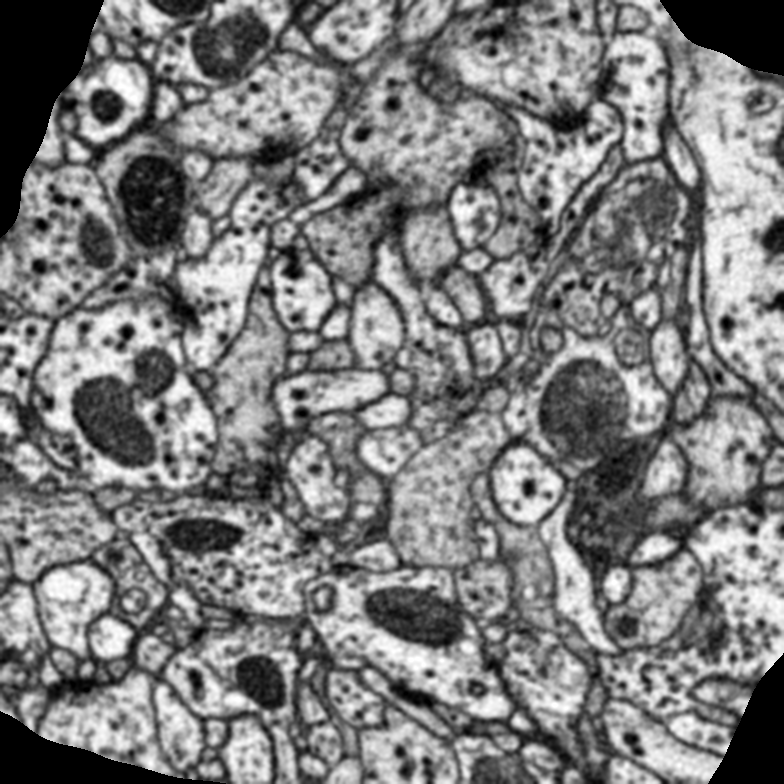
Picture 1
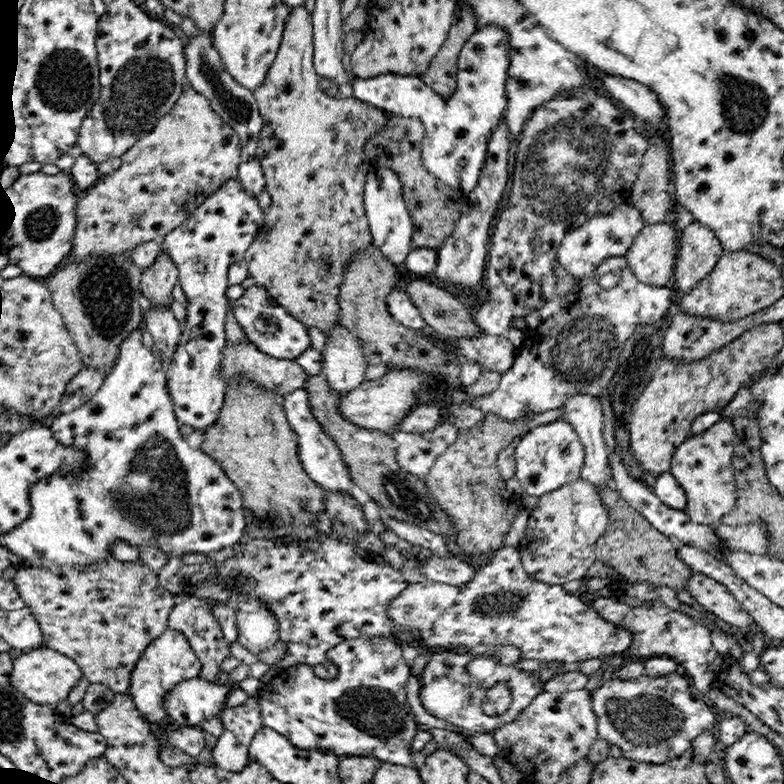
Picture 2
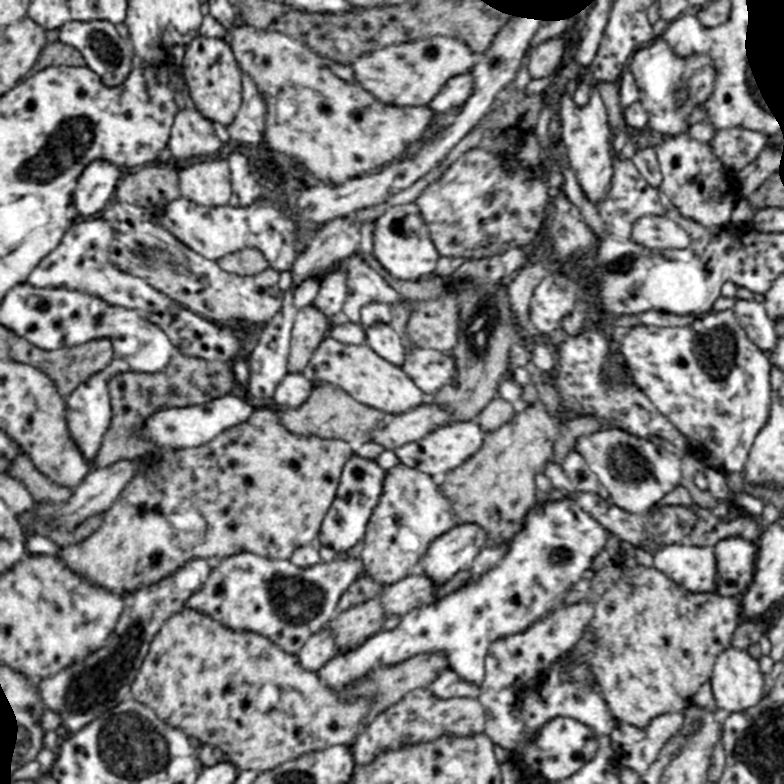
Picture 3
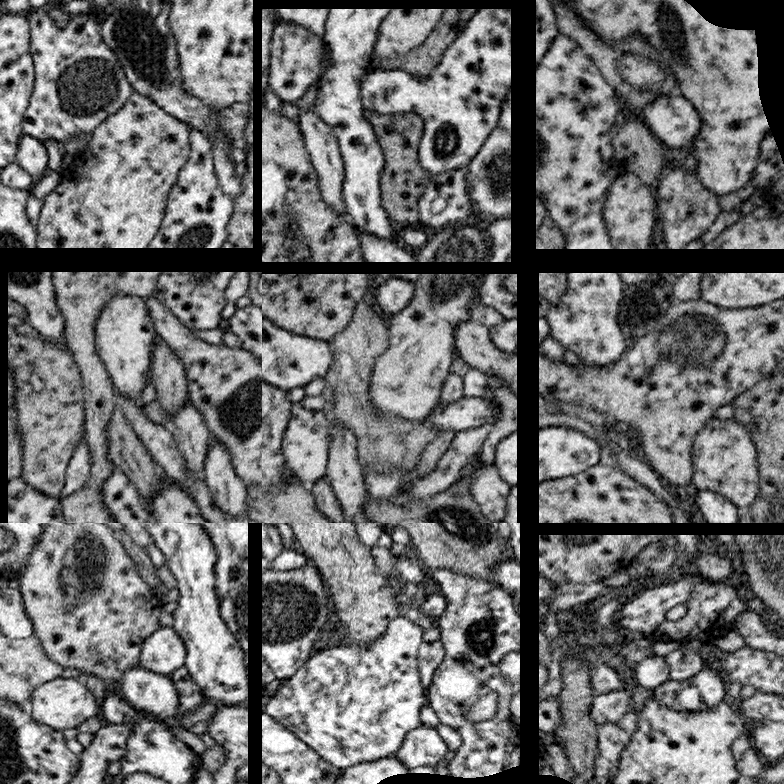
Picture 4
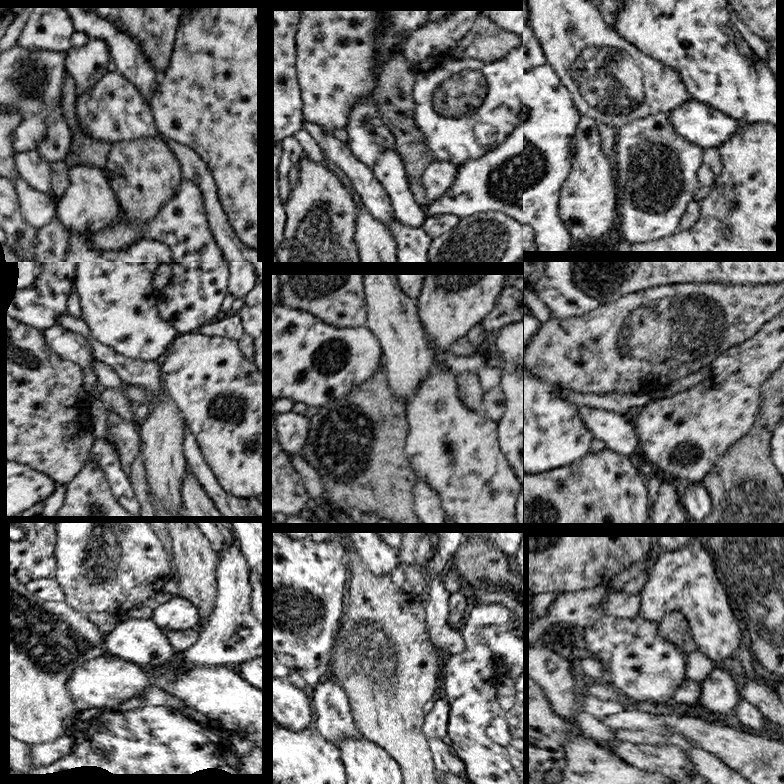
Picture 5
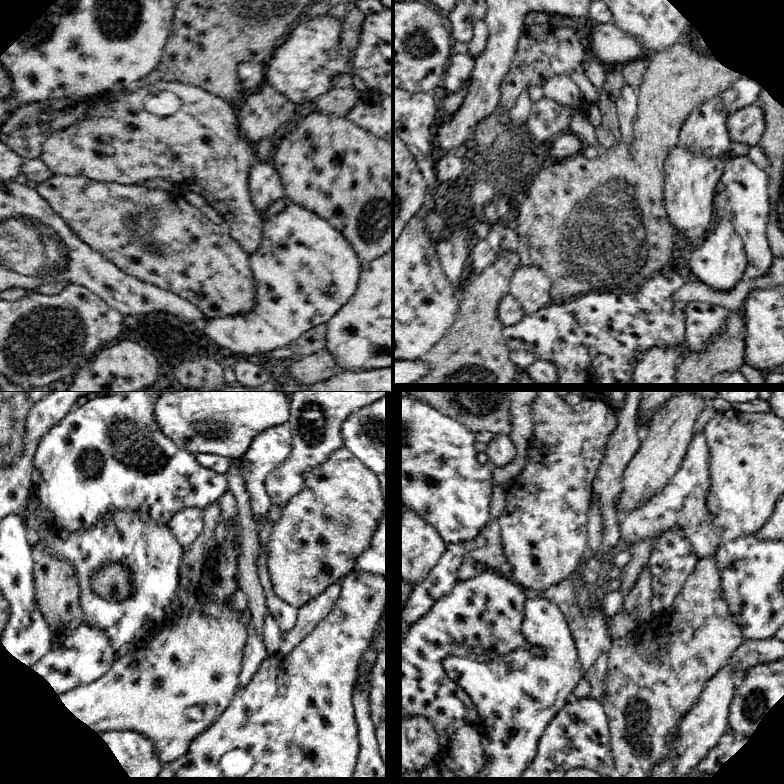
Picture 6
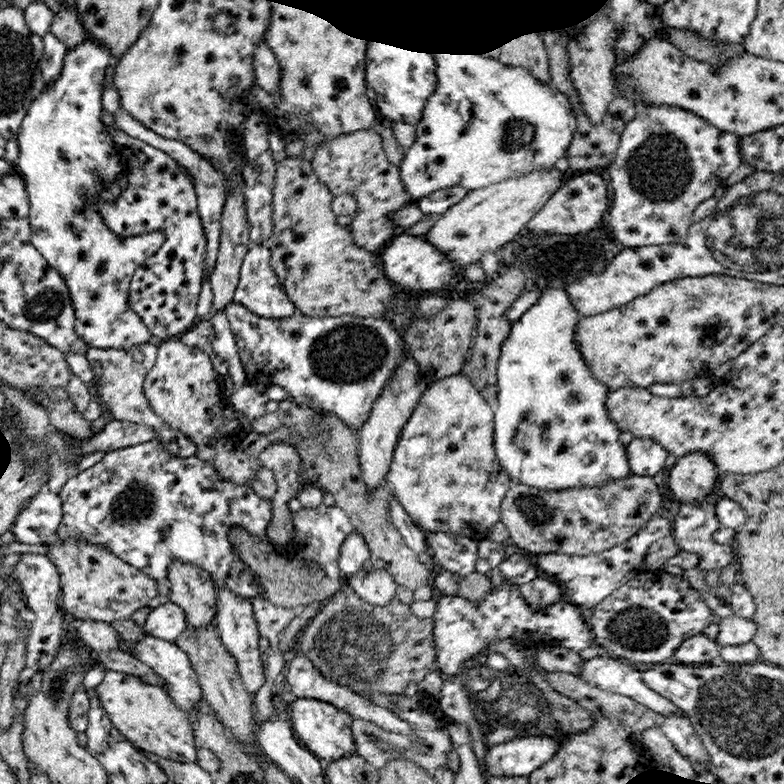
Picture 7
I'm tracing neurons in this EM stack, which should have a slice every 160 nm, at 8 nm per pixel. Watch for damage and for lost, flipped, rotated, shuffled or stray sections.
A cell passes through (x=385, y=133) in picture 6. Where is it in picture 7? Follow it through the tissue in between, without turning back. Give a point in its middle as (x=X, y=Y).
(x=590, y=579)

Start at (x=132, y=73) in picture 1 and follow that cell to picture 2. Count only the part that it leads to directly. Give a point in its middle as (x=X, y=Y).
(x=37, y=218)

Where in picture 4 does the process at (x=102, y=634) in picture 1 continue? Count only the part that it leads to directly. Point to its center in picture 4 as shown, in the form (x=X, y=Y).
(x=142, y=690)

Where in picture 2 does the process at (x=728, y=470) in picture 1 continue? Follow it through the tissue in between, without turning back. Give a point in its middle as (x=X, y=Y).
(x=740, y=285)

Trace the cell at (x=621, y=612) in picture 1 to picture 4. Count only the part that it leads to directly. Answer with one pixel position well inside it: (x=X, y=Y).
(x=725, y=461)

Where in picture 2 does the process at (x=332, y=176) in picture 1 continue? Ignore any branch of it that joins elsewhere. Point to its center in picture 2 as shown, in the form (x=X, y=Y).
(x=207, y=74)

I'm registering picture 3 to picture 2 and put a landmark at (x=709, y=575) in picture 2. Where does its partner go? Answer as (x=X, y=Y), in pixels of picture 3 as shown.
(x=538, y=50)

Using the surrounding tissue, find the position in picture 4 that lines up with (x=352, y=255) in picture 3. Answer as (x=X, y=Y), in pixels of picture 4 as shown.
(x=552, y=396)

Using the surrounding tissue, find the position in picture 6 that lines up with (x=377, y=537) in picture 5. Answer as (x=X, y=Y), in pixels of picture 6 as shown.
(x=505, y=314)

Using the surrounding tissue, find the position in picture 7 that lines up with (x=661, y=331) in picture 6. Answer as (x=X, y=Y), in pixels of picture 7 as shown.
(x=255, y=624)

